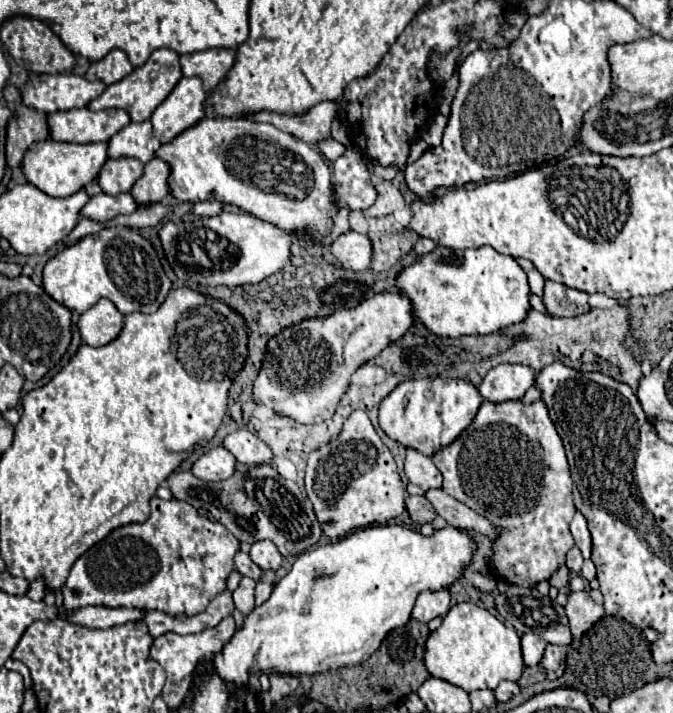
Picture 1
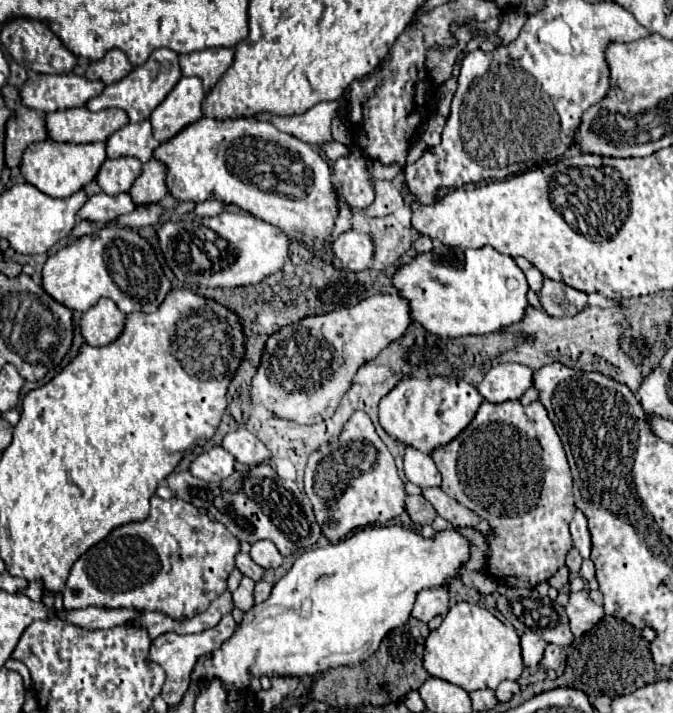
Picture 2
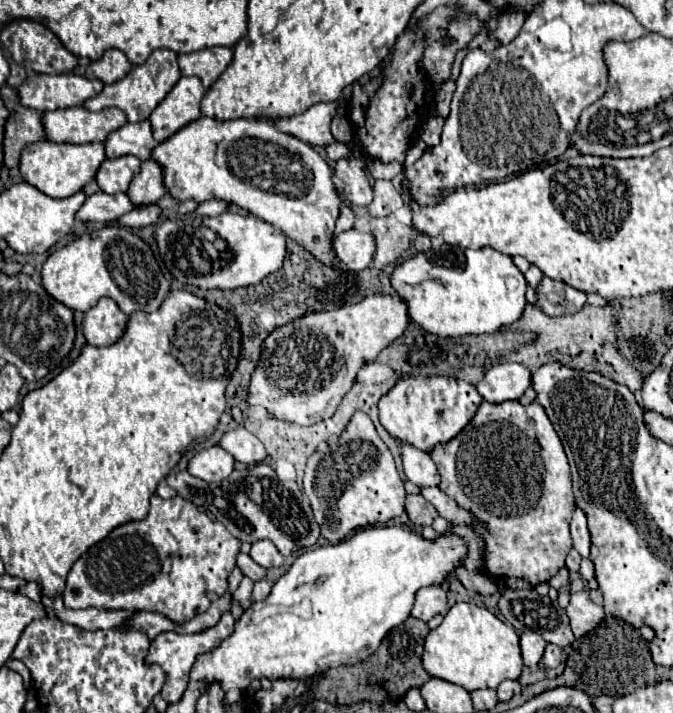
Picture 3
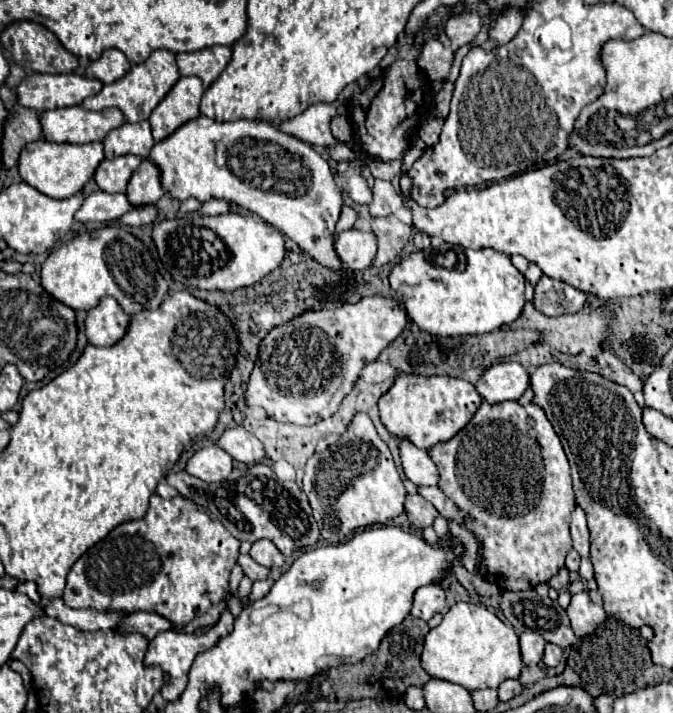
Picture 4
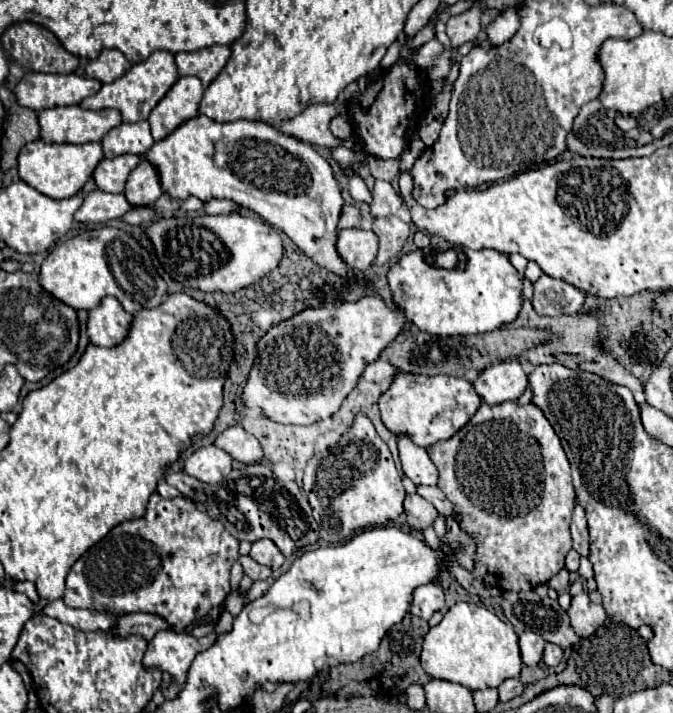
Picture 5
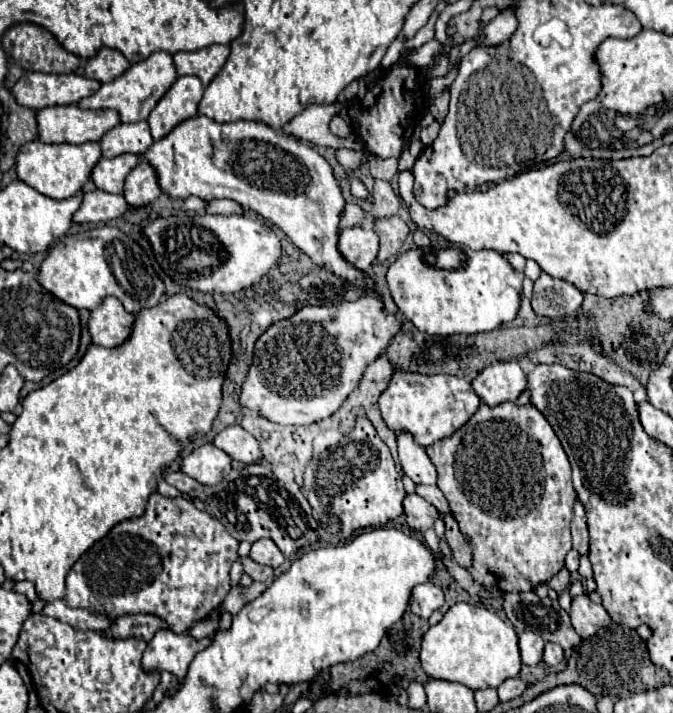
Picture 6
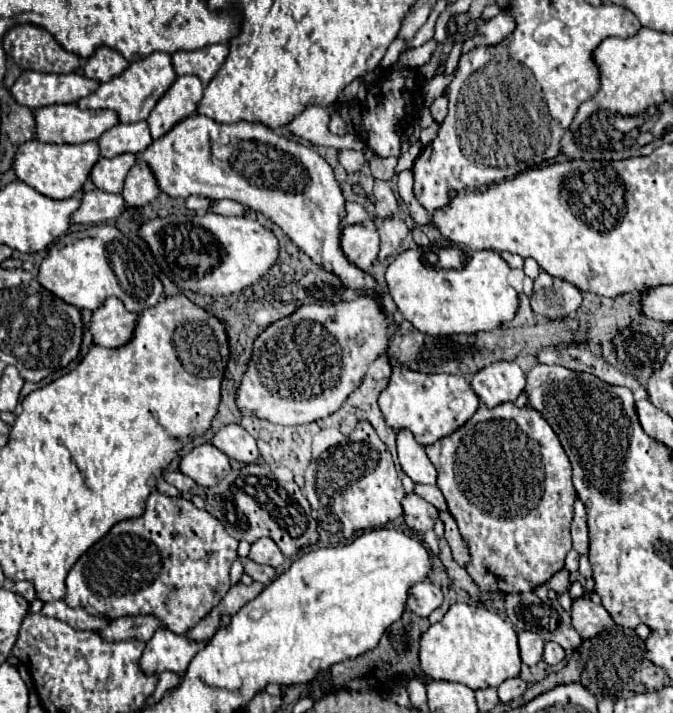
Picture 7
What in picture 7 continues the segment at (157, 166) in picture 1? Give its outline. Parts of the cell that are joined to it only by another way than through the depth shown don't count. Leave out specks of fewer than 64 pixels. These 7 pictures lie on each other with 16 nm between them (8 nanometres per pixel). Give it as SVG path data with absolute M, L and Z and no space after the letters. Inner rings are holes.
M138 162L124 180L122 196L126 200L128 208L142 208L156 200L160 194L160 188L156 184L156 176L152 176L152 170L148 164Z

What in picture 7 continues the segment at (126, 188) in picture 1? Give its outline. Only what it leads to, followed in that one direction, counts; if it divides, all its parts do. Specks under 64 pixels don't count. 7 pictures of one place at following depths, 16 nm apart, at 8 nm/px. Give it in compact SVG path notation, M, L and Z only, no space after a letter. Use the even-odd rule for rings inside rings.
M120 154L116 158L100 158L92 172L90 178L94 182L96 188L104 190L104 192L122 192L124 188L124 178L130 172L130 168L138 162L138 158L134 154Z

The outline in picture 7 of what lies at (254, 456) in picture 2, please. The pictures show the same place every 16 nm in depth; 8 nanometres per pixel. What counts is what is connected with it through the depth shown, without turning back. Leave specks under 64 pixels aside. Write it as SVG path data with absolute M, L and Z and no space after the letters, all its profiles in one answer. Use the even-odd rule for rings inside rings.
M228 424L224 426L214 438L212 444L220 448L224 454L230 458L244 462L244 464L254 464L260 458L260 450L256 444L256 438L250 436L240 424Z

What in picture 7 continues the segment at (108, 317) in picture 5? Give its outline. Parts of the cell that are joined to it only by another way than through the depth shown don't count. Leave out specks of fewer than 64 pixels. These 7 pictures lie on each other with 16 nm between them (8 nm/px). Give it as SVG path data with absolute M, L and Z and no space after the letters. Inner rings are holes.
M108 298L100 308L92 312L90 334L94 344L106 348L118 348L126 344L132 336L136 324L134 312L128 312L118 298Z

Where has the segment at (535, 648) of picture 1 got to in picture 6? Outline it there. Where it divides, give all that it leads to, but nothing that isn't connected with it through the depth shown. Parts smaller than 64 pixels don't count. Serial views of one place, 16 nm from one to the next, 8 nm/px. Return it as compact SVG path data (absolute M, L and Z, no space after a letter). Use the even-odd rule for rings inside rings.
M528 630L520 634L520 654L526 666L536 666L542 660L542 652L544 652L544 640L538 634Z

